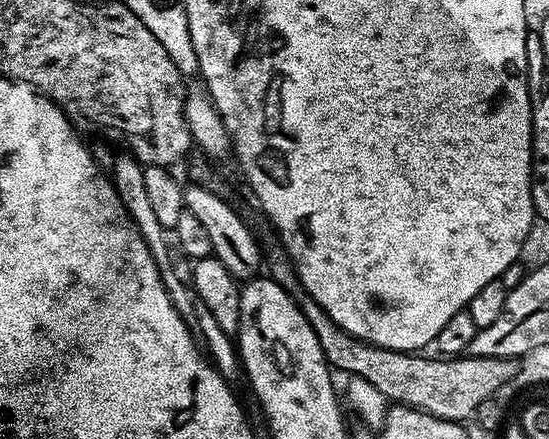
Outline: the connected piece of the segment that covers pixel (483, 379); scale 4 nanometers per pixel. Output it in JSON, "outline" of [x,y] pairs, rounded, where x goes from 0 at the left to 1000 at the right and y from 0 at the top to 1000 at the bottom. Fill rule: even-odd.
{"outline":[[[577,720],[570,736],[577,738],[574,761],[585,781],[585,795],[592,802],[592,818],[608,841],[623,838],[636,856],[668,861],[690,897],[701,902],[703,913],[716,920],[740,920],[743,929],[761,929],[765,938],[785,943],[792,952],[809,957],[831,957],[847,961],[867,950],[872,920],[885,916],[907,900],[911,884],[918,875],[925,877],[940,856],[944,822],[934,815],[916,811],[858,811],[852,806],[832,809],[823,815],[798,815],[794,809],[754,806],[750,802],[721,802],[710,793],[692,793],[681,784],[672,784],[667,774],[656,774],[645,765],[636,765],[608,729],[599,720]]]}

